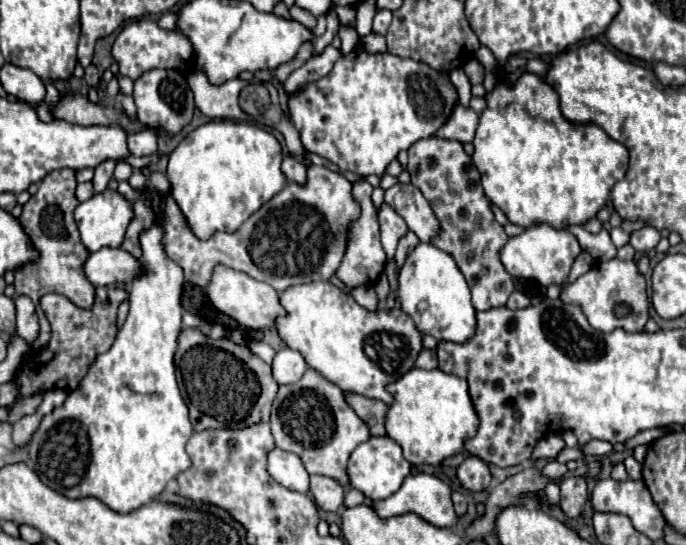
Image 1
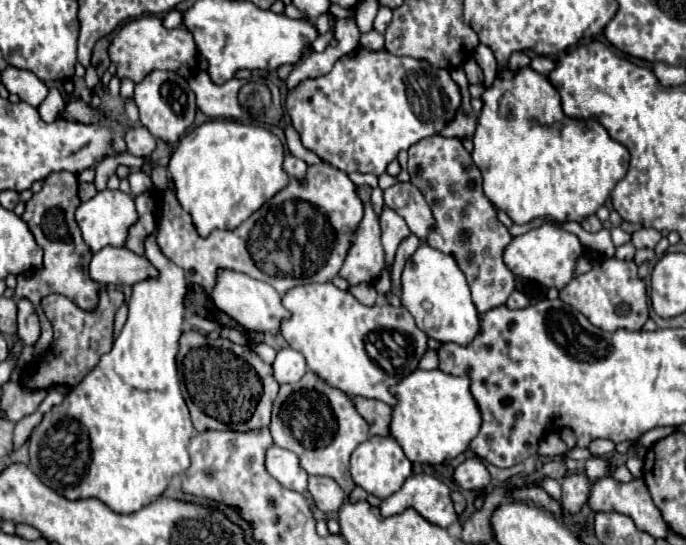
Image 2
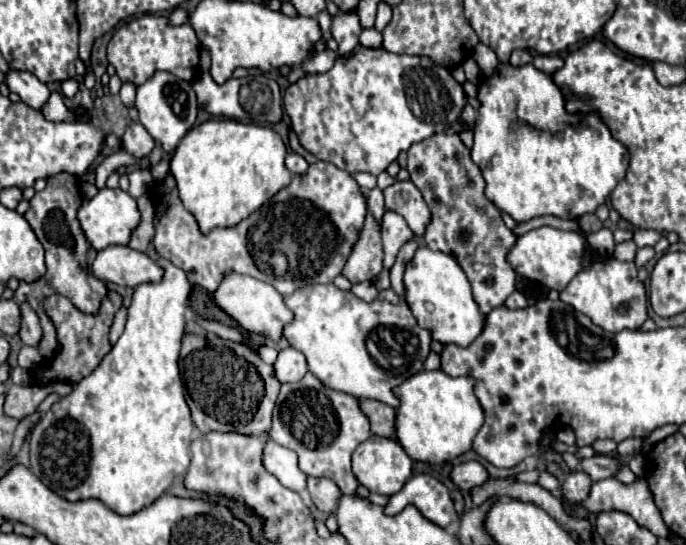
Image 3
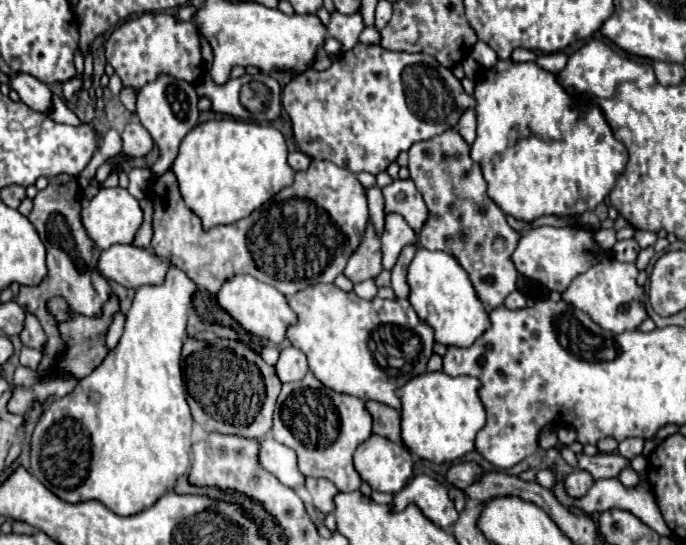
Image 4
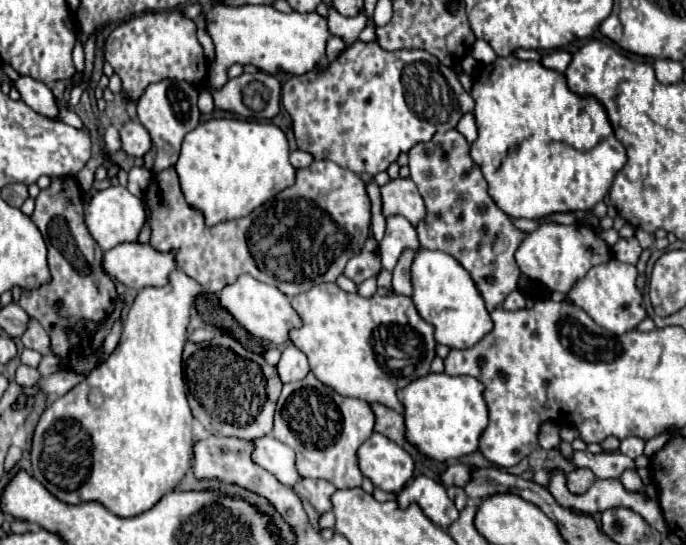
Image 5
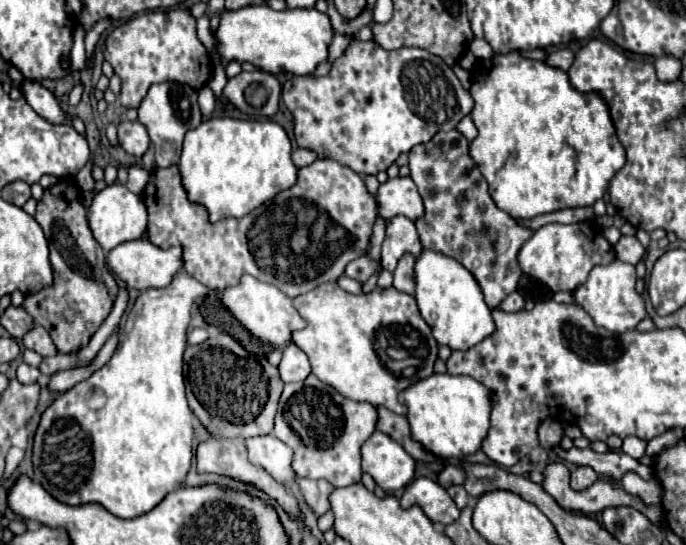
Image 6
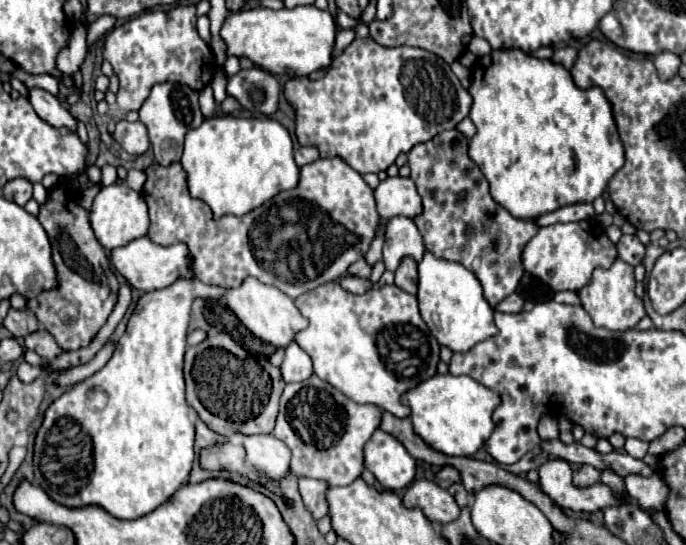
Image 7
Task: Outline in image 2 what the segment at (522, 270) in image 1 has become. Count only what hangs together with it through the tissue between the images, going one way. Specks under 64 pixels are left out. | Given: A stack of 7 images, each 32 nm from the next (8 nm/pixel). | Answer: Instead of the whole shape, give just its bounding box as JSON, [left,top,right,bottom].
[502,224,584,290]

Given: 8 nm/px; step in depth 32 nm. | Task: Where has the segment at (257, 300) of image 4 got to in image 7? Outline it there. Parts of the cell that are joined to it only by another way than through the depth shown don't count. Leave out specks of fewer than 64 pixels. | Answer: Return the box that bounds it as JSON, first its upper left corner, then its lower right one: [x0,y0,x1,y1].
[226,276,308,348]

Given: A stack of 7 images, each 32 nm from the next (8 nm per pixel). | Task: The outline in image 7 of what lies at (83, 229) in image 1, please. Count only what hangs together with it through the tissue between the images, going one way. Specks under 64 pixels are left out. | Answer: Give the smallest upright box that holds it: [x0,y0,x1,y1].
[88,182,150,250]

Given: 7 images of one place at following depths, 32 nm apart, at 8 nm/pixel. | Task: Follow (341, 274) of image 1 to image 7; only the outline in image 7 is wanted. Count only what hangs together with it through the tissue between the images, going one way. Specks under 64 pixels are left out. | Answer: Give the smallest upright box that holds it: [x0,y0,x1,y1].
[348,258,372,278]

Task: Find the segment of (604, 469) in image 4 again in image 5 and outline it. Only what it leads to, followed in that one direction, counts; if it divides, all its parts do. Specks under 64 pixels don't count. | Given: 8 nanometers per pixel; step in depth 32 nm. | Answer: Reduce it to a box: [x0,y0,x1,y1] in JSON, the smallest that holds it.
[572,450,634,478]

